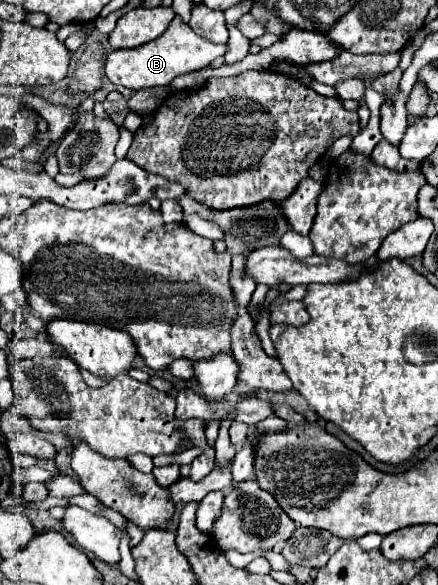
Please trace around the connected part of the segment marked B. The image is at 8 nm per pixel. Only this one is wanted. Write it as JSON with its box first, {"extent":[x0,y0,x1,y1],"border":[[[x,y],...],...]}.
{"extent":[105,16,227,90],"border":[[[175,16],[171,26],[165,30],[165,34],[161,34],[155,42],[149,42],[149,44],[143,44],[137,48],[129,48],[129,50],[113,50],[107,56],[105,74],[113,84],[125,86],[131,90],[167,86],[175,76],[181,76],[181,74],[187,74],[193,70],[201,70],[201,68],[209,66],[217,56],[223,56],[225,52],[227,52],[227,44],[207,42],[203,36],[195,34],[189,28],[189,24],[185,24],[183,20],[179,20]]]}

